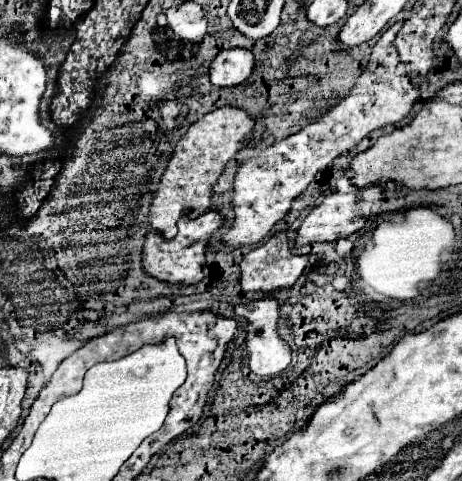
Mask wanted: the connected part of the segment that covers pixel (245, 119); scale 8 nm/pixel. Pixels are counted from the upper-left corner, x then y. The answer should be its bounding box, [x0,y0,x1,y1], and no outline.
[150,105,254,237]

